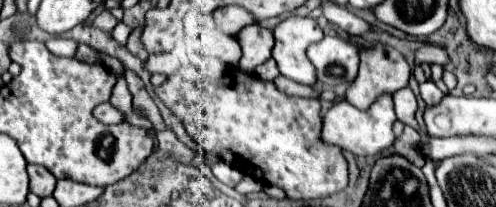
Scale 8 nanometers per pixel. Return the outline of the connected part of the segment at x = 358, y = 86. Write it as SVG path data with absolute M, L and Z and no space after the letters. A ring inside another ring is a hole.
M374 45L372 49L360 51L360 71L358 71L358 77L350 83L350 87L346 91L346 101L364 111L380 95L384 95L384 93L394 95L398 89L404 89L408 85L408 77L410 77L410 67L396 49L392 49L388 45Z

